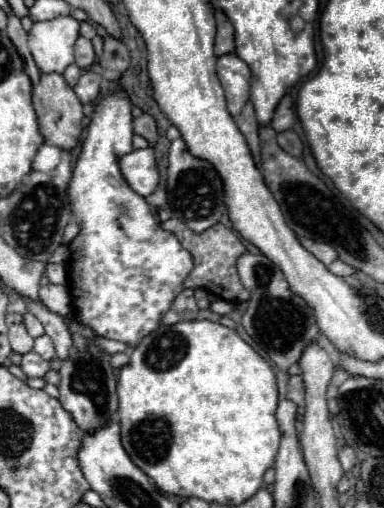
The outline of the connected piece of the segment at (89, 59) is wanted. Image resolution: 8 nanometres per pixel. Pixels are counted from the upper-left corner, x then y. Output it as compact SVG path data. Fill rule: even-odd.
M79 37L75 43L75 63L79 67L91 67L93 61L95 61L95 51L91 41L85 37Z

